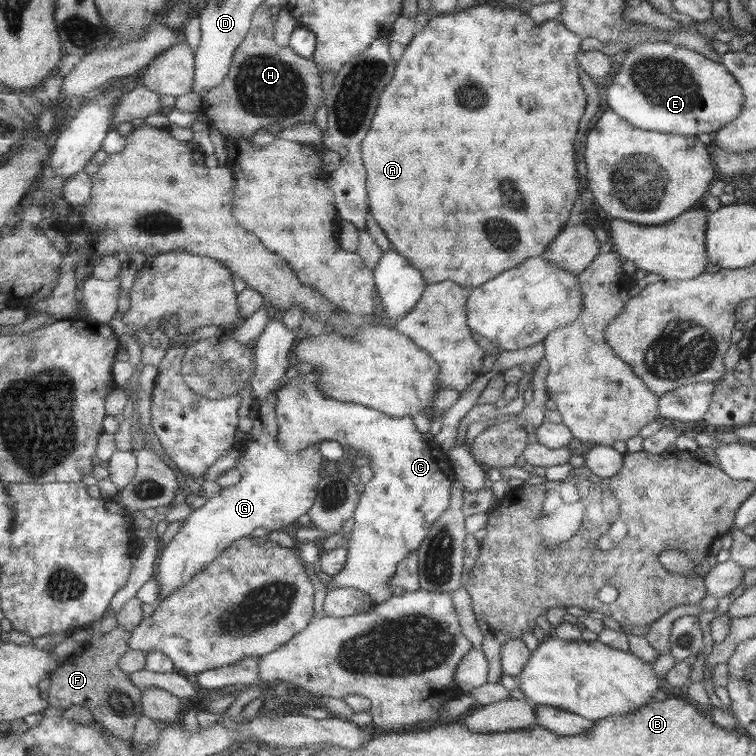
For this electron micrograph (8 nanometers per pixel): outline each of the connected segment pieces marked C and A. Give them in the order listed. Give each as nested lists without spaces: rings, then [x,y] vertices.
[[[303,370],[277,392],[278,402],[275,409],[278,443],[288,453],[294,453],[312,443],[334,441],[342,445],[346,454],[355,449],[371,459],[369,465],[374,475],[364,484],[358,507],[355,509],[354,528],[350,532],[352,536],[346,542],[348,557],[345,568],[333,577],[331,583],[326,584],[326,588],[354,587],[368,593],[374,604],[382,603],[393,595],[392,587],[387,583],[396,573],[397,565],[407,558],[410,552],[417,552],[420,549],[433,523],[449,508],[452,481],[456,479],[455,472],[446,452],[422,438],[411,416],[391,417],[361,404],[330,398],[318,388],[318,377],[318,372]]]
[[[478,1],[467,9],[433,17],[422,31],[415,34],[406,46],[402,58],[396,61],[392,82],[380,93],[376,114],[370,121],[370,130],[361,143],[362,160],[368,172],[368,202],[372,218],[380,224],[388,240],[394,244],[396,252],[402,254],[422,273],[426,284],[454,281],[463,288],[481,286],[483,282],[498,276],[506,269],[518,266],[527,258],[541,255],[568,222],[568,214],[578,196],[572,142],[578,130],[578,120],[584,114],[587,98],[578,75],[577,55],[583,39],[579,34],[567,30],[559,18],[538,24],[534,23],[530,15],[522,14],[519,9],[509,6],[501,10],[500,7],[492,7],[484,1]]]

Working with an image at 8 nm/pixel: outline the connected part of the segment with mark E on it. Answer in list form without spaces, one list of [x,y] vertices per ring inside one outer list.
[[[662,41],[641,42],[625,52],[623,58],[617,61],[613,78],[609,79],[605,90],[609,109],[614,110],[628,124],[644,130],[686,136],[703,132],[713,134],[718,128],[726,125],[726,122],[738,117],[744,101],[739,83],[735,82],[722,63],[709,60],[694,50]]]

